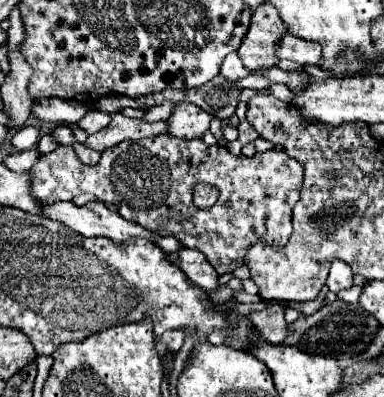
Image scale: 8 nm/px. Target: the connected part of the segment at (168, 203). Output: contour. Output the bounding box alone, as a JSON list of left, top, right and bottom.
[30,133,302,275]

